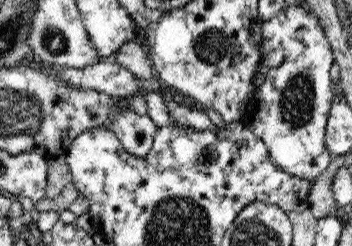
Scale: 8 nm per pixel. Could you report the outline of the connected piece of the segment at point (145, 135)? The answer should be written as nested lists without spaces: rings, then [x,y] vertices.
[[[128,108],[121,110],[109,127],[116,132],[122,147],[132,157],[146,157],[152,151],[159,128],[147,116],[140,116]]]

